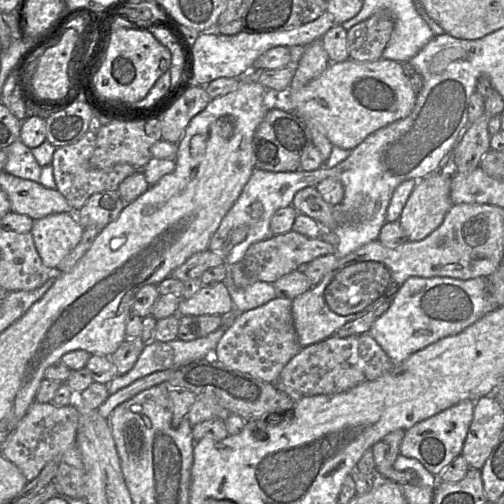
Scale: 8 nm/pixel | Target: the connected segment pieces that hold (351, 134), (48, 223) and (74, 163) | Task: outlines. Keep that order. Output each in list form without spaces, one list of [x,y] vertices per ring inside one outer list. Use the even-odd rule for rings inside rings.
[[[380,58],[359,62],[346,59],[329,63],[327,69],[298,91],[288,94],[290,110],[303,119],[316,122],[333,146],[352,150],[367,136],[388,124],[407,117],[416,103],[412,89],[399,62]]]
[[[57,213],[34,220],[30,233],[43,264],[56,269],[79,243],[83,230],[75,213]]]
[[[90,131],[76,143],[56,148],[52,157],[53,176],[56,190],[68,201],[73,211],[79,211],[87,199],[96,193],[117,190],[119,184],[137,171],[129,164],[117,164],[108,169],[96,169],[89,161],[96,146],[96,135]]]

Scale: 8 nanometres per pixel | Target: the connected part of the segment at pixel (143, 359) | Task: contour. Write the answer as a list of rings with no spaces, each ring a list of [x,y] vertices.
[[[234,308],[228,313],[222,315],[222,323],[218,329],[196,340],[183,341],[175,339],[173,341],[168,342],[160,342],[156,340],[146,342],[134,366],[125,374],[117,375],[112,381],[105,384],[108,394],[112,395],[116,393],[118,390],[127,387],[134,381],[147,375],[153,374],[155,372],[164,371],[172,368],[179,368],[180,366],[193,360],[202,359],[207,356],[212,356],[215,352],[217,343],[223,336],[224,332],[233,324],[238,314],[240,314],[240,312],[238,312]]]

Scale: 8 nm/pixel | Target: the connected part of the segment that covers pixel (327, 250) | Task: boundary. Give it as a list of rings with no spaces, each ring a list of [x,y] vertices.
[[[290,230],[284,234],[274,235],[267,240],[252,244],[242,260],[243,270],[251,281],[274,283],[284,275],[296,271],[299,266],[308,264],[317,257],[334,254],[335,246],[319,238],[309,238]]]

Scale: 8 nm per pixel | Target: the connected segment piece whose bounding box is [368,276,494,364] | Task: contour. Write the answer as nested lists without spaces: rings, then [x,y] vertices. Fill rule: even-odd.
[[[410,277],[391,299],[388,310],[373,323],[368,334],[394,364],[399,364],[436,341],[460,333],[494,310],[486,281],[486,277],[468,280],[451,277]]]

